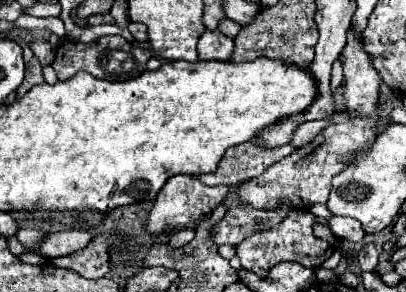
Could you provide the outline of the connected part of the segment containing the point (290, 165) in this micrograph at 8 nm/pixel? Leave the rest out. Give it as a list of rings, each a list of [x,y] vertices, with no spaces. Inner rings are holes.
[[[352,28],[348,30],[348,44],[344,48],[344,98],[348,106],[350,120],[342,124],[330,124],[326,130],[322,130],[310,144],[294,150],[290,156],[280,160],[278,164],[270,166],[262,176],[248,180],[236,190],[236,196],[240,202],[250,204],[254,208],[276,208],[282,200],[288,200],[292,208],[306,210],[312,204],[320,202],[326,204],[332,178],[342,172],[344,166],[350,164],[352,156],[356,152],[366,150],[374,138],[376,138],[376,122],[378,122],[378,86],[380,86],[380,74],[372,66],[372,58],[364,52],[362,42],[354,36]]]

